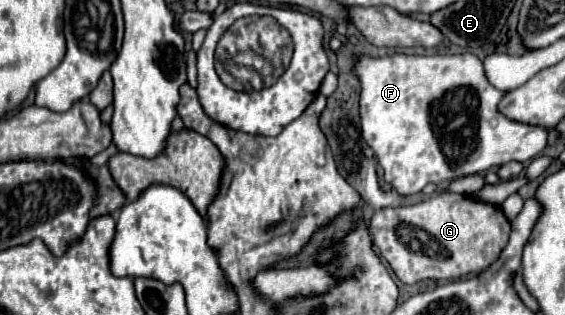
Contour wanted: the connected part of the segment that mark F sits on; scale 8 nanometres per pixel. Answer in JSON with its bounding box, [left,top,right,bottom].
[356,54,548,196]

